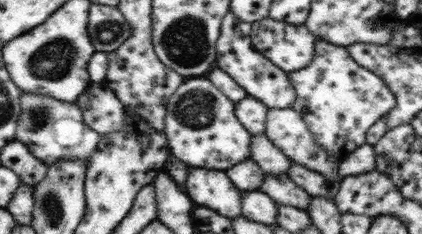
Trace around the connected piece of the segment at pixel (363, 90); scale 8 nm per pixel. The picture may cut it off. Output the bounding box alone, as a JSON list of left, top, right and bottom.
[288,37,397,162]

